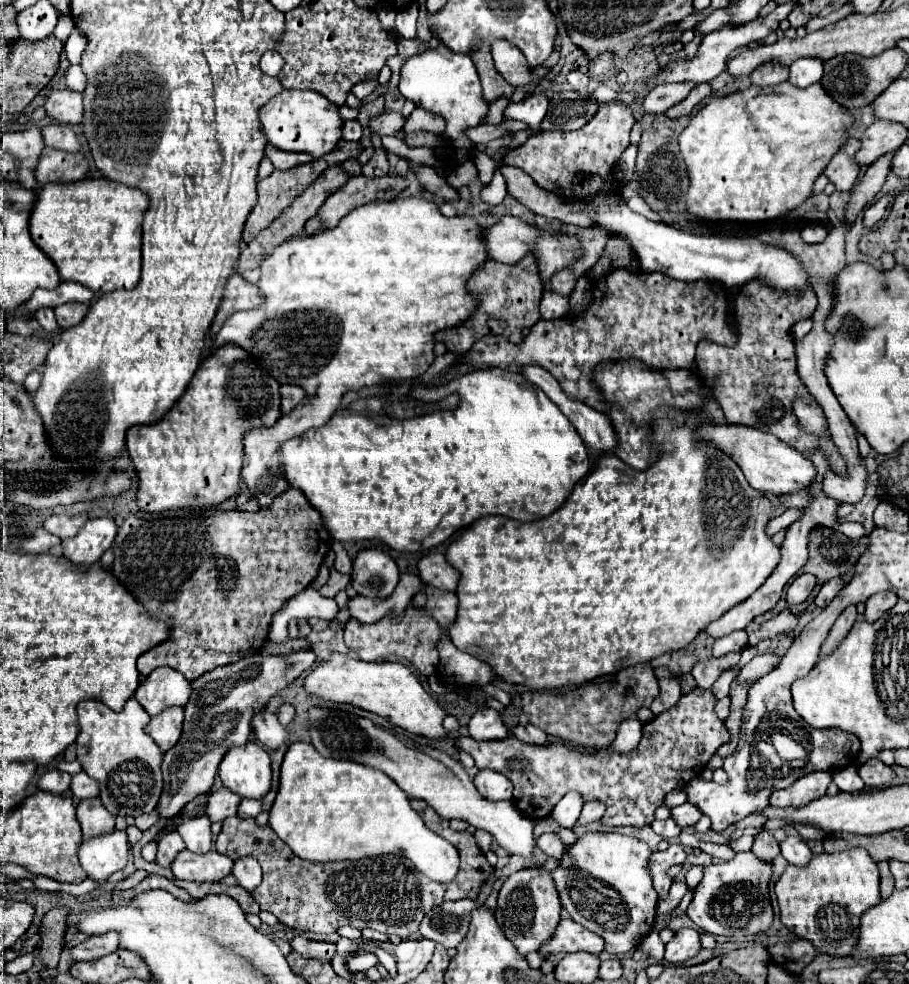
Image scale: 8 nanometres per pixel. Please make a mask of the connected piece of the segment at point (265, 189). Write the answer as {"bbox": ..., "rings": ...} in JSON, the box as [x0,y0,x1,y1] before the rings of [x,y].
{"bbox":[242,141,364,243],"rings":[[[340,141],[338,147],[336,147],[332,153],[328,153],[328,155],[324,155],[324,157],[320,157],[320,159],[314,159],[314,161],[310,161],[310,163],[306,163],[306,165],[298,165],[298,167],[288,169],[288,171],[278,171],[278,169],[274,169],[274,173],[272,173],[270,177],[258,179],[258,203],[256,203],[254,211],[250,213],[246,225],[244,225],[244,233],[242,233],[244,243],[250,243],[262,229],[266,229],[274,219],[278,219],[278,217],[282,215],[282,211],[284,211],[286,207],[290,207],[292,201],[294,201],[308,185],[312,185],[330,165],[340,165],[340,163],[344,163],[344,161],[350,159],[350,157],[358,157],[358,155],[362,153],[362,149],[364,149],[364,145],[362,145],[360,141],[352,141],[352,143],[350,143],[350,141]]]}

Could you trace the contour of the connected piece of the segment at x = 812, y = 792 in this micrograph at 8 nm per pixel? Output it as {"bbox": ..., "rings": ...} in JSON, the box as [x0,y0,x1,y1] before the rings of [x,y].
{"bbox":[770,773,832,807],"rings":[[[808,773],[806,777],[798,779],[794,785],[790,785],[788,789],[776,791],[774,795],[770,795],[770,805],[772,807],[804,807],[814,799],[820,799],[826,793],[828,783],[832,781],[830,773]]]}

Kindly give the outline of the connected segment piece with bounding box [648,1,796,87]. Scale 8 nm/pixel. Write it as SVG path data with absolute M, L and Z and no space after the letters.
M788 1L784 5L778 5L776 11L772 11L770 15L766 17L756 17L752 21L746 21L742 25L724 25L720 27L718 31L710 33L704 37L704 41L700 43L698 47L698 53L694 59L684 59L684 61L672 61L658 77L650 79L648 85L654 87L654 85L664 85L664 83L682 83L682 81L694 81L694 83L704 83L704 81L710 81L714 79L716 75L720 75L724 69L726 69L726 59L728 55L738 49L738 47L746 47L750 41L760 41L764 37L768 37L770 33L774 33L780 25L782 19L786 19L790 15L790 11L796 7L796 1Z

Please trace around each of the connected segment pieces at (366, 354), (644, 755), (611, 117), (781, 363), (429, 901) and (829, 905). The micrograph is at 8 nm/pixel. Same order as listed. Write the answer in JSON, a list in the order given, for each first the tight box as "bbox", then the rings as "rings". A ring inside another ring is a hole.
[{"bbox":[214,197,488,509],"rings":[[[408,197],[408,199],[392,199],[392,201],[372,201],[368,205],[362,205],[360,209],[354,209],[352,213],[348,213],[334,229],[328,229],[320,235],[312,235],[312,237],[294,237],[286,243],[280,245],[280,249],[276,249],[270,257],[266,257],[266,261],[262,261],[260,269],[262,269],[262,279],[258,281],[258,287],[266,293],[266,301],[262,307],[254,309],[254,311],[242,311],[242,313],[234,313],[232,317],[226,319],[224,327],[220,329],[214,347],[220,347],[224,343],[236,343],[242,345],[246,351],[250,351],[254,355],[254,359],[260,361],[260,365],[274,375],[274,379],[278,383],[294,383],[304,387],[306,398],[296,405],[290,413],[282,415],[274,427],[258,427],[258,429],[250,429],[244,435],[244,467],[242,467],[242,485],[248,489],[250,499],[254,499],[258,503],[258,509],[266,509],[268,505],[272,505],[272,501],[282,495],[288,489],[288,481],[284,477],[284,467],[278,461],[278,449],[284,441],[288,441],[290,437],[302,435],[311,428],[321,427],[327,423],[330,417],[334,415],[334,411],[340,405],[340,399],[344,397],[344,393],[348,391],[358,391],[362,387],[372,387],[384,381],[404,381],[404,379],[414,379],[420,377],[422,373],[426,373],[426,369],[432,365],[434,361],[434,333],[442,331],[442,329],[450,329],[450,327],[458,327],[460,323],[464,323],[474,311],[476,311],[476,299],[470,297],[468,293],[468,279],[474,275],[474,271],[482,269],[482,265],[488,261],[486,255],[486,247],[482,243],[482,233],[484,227],[480,223],[476,223],[474,217],[466,217],[466,215],[456,215],[452,219],[444,217],[438,207],[426,199],[418,199],[418,197]]]},{"bbox":[458,689,730,827],"rings":[[[694,689],[692,693],[682,695],[672,709],[656,715],[644,725],[640,745],[629,753],[612,753],[608,747],[594,753],[580,753],[564,743],[528,745],[516,737],[494,743],[460,737],[458,745],[474,757],[478,769],[498,771],[514,783],[512,801],[518,811],[530,819],[548,817],[564,793],[576,791],[584,803],[596,799],[606,805],[606,813],[600,819],[602,825],[644,827],[654,821],[654,811],[664,805],[664,797],[700,777],[718,747],[730,741],[730,733],[724,727],[724,721],[714,713],[714,705],[716,697],[710,689]],[[630,767],[636,775],[624,777]]]},{"bbox":[506,103,636,199],"rings":[[[604,103],[592,121],[578,131],[538,131],[522,147],[508,151],[506,165],[520,167],[534,183],[566,199],[584,199],[612,189],[614,165],[630,145],[630,129],[636,121],[628,105]]]},{"bbox":[698,279,818,451],"rings":[[[754,279],[740,289],[736,299],[736,321],[740,335],[738,343],[734,347],[722,347],[706,339],[698,343],[698,373],[708,385],[712,385],[710,391],[722,405],[728,423],[772,433],[798,451],[806,451],[812,445],[818,445],[816,437],[802,433],[792,413],[792,399],[808,397],[808,389],[796,371],[792,325],[802,317],[812,317],[816,305],[818,301],[812,287],[788,293]]]},{"bbox":[216,799,494,939],"rings":[[[410,799],[412,807],[420,813],[426,827],[434,827],[434,833],[450,843],[456,843],[460,853],[460,871],[450,883],[436,883],[422,875],[414,865],[396,865],[396,855],[368,857],[362,861],[340,863],[312,863],[296,857],[290,847],[270,829],[258,827],[254,819],[242,821],[228,817],[222,823],[222,831],[216,839],[216,851],[238,859],[252,855],[258,859],[264,871],[262,883],[252,891],[262,911],[274,913],[284,927],[312,933],[336,933],[342,925],[356,929],[376,929],[386,935],[398,935],[402,939],[418,931],[424,915],[450,899],[476,899],[482,883],[494,871],[482,855],[476,839],[468,831],[452,831],[448,819],[440,819],[424,801]]]},{"bbox":[776,849,880,957],"rings":[[[866,849],[844,853],[814,855],[806,867],[788,865],[776,883],[780,921],[800,939],[808,939],[822,955],[850,957],[858,945],[860,917],[866,909],[878,905],[880,873]]]}]

